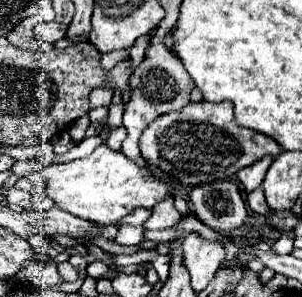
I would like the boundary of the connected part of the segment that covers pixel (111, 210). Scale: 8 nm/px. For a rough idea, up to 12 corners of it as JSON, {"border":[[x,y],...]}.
{"border":[[121,151],[41,173],[55,207],[119,225],[171,193]]}

